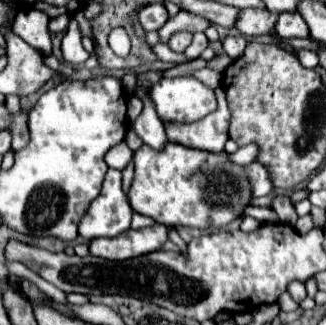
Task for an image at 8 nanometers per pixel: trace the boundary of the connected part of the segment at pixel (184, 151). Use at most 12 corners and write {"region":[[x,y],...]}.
{"region":[[175,142],[135,156],[131,208],[223,228],[251,206],[229,152]]}

